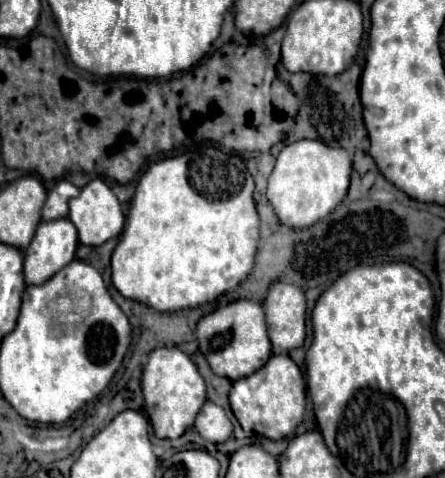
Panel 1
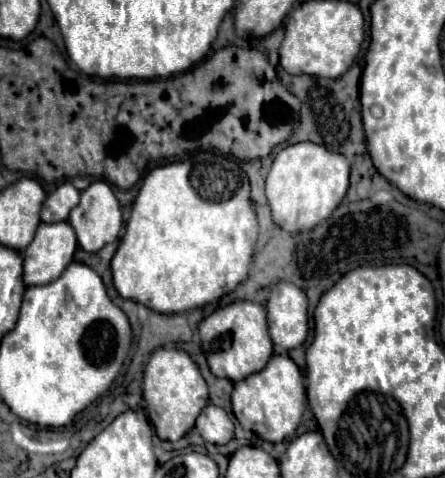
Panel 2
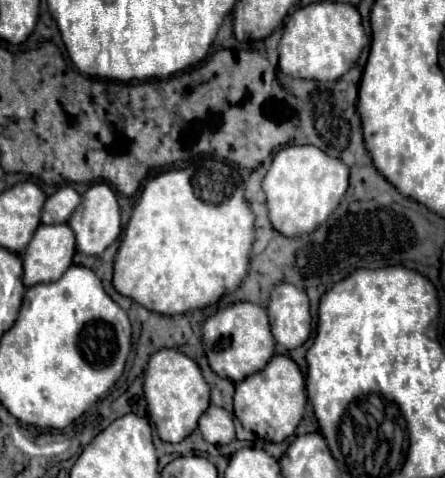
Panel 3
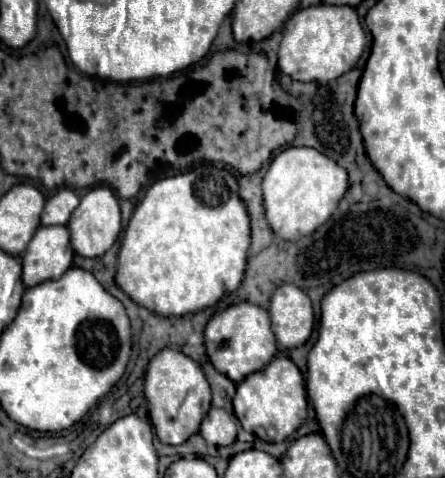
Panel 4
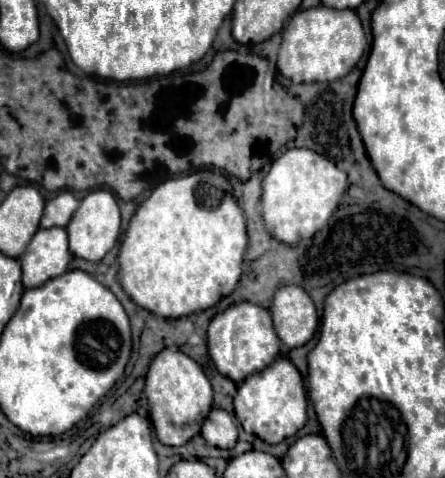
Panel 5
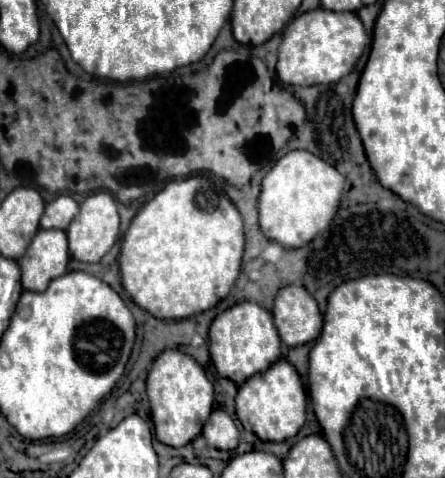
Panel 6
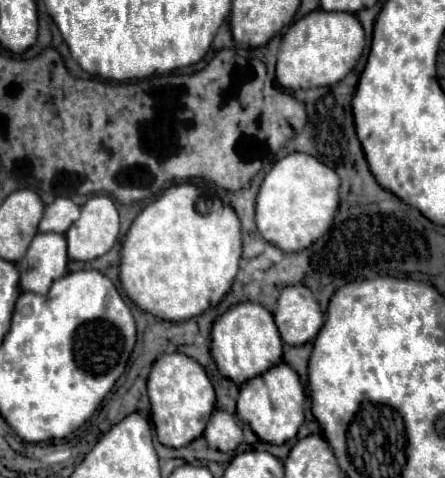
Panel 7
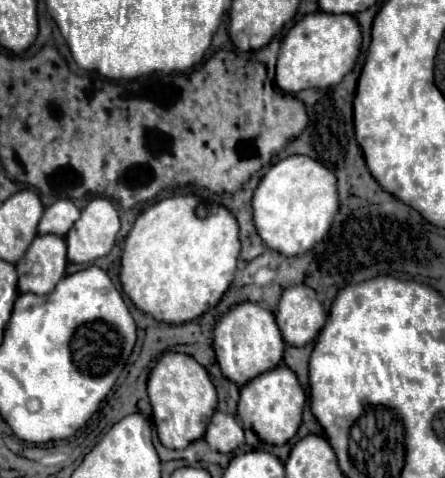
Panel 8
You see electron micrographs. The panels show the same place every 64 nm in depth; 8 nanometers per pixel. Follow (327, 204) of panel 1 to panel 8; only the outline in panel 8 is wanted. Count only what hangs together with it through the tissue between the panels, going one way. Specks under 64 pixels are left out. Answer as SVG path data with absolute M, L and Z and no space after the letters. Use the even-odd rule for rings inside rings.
M288 156L276 162L260 180L254 198L254 226L264 244L284 256L298 256L320 242L338 212L338 180L320 162L308 156Z

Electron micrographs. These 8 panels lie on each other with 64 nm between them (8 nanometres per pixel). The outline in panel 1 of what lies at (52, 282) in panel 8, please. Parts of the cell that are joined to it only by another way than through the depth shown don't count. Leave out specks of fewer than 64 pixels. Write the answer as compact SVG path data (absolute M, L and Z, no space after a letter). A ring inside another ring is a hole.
M68 218L42 220L24 254L26 284L42 284L54 276L64 264L74 260L78 248L76 228Z

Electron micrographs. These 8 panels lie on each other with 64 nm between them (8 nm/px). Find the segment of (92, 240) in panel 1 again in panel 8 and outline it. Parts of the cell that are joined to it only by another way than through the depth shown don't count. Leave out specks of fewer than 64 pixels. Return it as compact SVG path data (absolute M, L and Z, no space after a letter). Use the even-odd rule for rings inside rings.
M92 198L66 234L68 260L84 264L106 256L116 242L118 230L120 220L114 204L108 198Z

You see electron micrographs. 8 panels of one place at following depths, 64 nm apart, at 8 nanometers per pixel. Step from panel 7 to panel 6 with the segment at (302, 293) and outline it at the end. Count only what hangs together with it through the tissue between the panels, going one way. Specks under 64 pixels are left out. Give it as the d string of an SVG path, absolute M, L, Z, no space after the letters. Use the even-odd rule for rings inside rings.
M284 286L274 300L272 316L286 346L302 346L322 330L318 304L302 286Z

